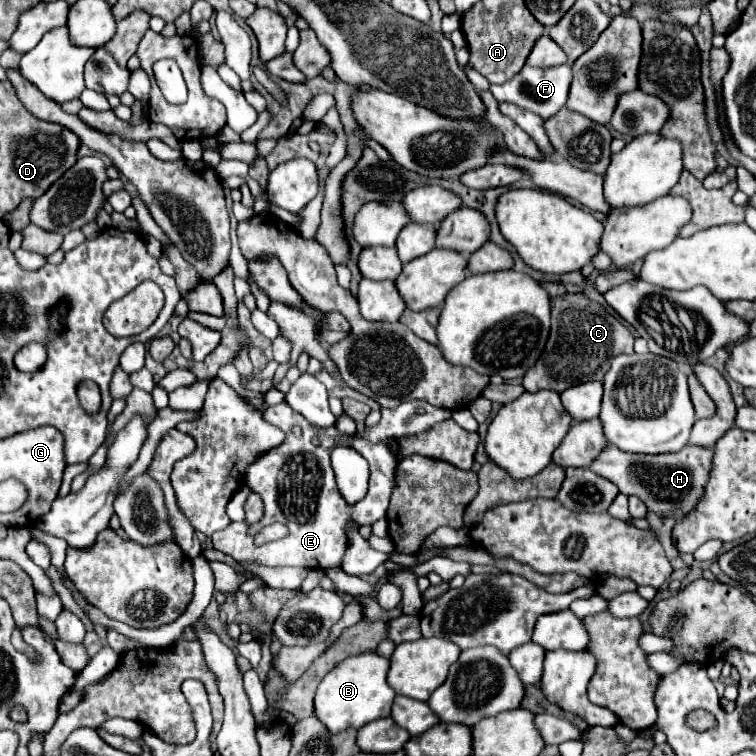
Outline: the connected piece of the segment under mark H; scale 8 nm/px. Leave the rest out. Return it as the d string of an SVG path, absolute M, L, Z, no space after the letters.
M608 445L602 449L596 461L592 461L590 469L596 475L612 481L624 495L640 497L646 503L648 511L654 511L656 515L662 517L668 513L670 517L680 517L682 513L692 511L696 501L700 499L710 469L710 453L702 447L686 445L678 453L640 457L634 453L620 453L620 449Z

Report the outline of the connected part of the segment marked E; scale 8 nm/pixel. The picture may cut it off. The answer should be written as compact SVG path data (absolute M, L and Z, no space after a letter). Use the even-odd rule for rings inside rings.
M404 401L402 405L394 409L382 409L382 419L376 427L366 429L366 433L358 435L340 435L336 427L332 429L316 429L314 425L308 425L300 413L288 409L288 405L280 403L274 407L268 407L264 411L264 421L280 427L286 433L286 441L280 445L264 451L258 455L252 465L248 465L246 471L246 485L260 493L264 501L264 519L256 525L248 527L244 523L230 523L226 529L216 531L212 535L214 549L234 557L238 563L258 563L266 567L306 567L306 569L332 569L342 565L342 557L348 549L348 525L352 521L362 525L374 525L376 521L386 517L390 493L394 487L394 473L396 473L396 457L390 453L388 439L398 439L402 435L416 435L434 423L440 423L444 419L450 419L448 409L438 409L432 405L426 405L424 401ZM418 409L424 409L424 415L418 413ZM292 425L302 427L302 437L296 439L290 433ZM340 443L354 447L368 463L370 463L370 483L368 493L358 503L346 503L340 495L334 471L330 467L330 451ZM282 523L288 527L288 537L280 541L272 541L266 545L256 547L254 537L258 531L262 531L266 525Z

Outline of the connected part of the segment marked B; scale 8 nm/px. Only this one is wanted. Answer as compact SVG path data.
M366 651L344 659L336 665L318 685L314 697L314 715L330 733L340 733L346 729L360 729L366 723L388 717L396 693L386 683L390 661L376 655L376 651Z

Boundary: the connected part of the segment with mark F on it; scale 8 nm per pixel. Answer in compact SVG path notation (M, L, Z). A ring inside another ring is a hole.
M526 65L526 67L522 67L520 73L516 73L506 83L490 85L490 91L498 103L514 103L522 109L528 109L528 111L540 115L542 119L550 119L566 105L570 83L572 83L572 69L568 65L548 67L548 69L536 69L536 67Z

